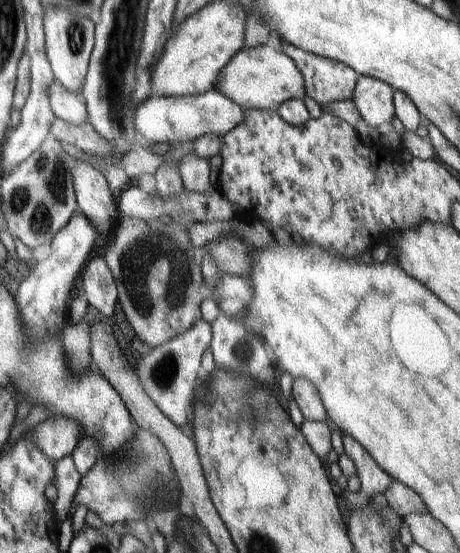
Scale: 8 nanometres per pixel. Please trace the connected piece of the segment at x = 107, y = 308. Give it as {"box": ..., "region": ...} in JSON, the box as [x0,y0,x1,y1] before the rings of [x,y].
{"box":[82,258,117,319],"region":[[[95,258],[86,265],[82,275],[82,296],[88,306],[94,307],[102,317],[110,319],[116,311],[117,288],[103,258]]]}

